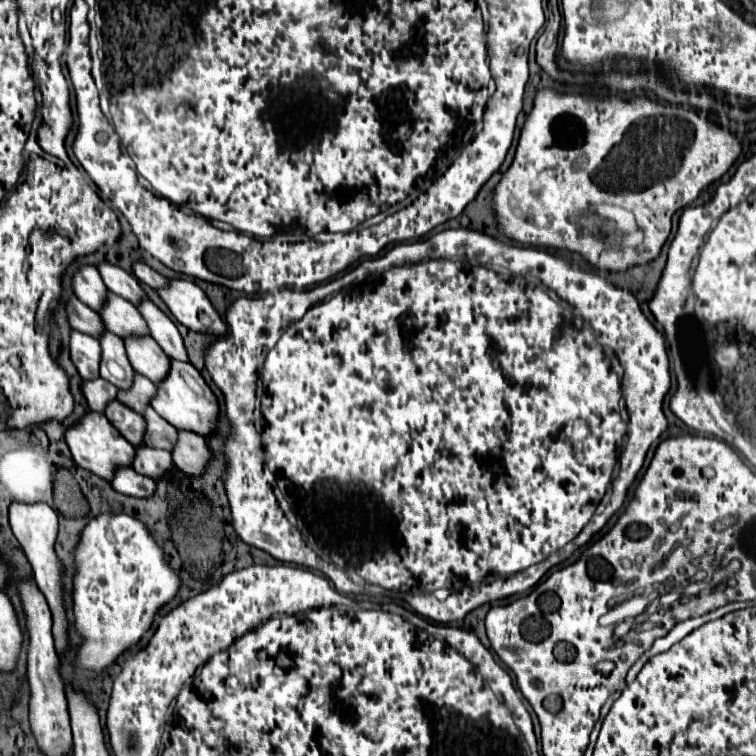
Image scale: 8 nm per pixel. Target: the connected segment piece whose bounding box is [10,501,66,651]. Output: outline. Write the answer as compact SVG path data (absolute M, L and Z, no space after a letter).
M16 503L10 505L10 527L14 537L18 539L28 563L32 565L34 579L44 593L52 617L54 617L54 627L52 633L56 637L56 649L62 651L66 647L66 613L62 609L62 565L54 553L54 541L56 541L56 531L58 531L58 515L56 511L46 505L46 503Z

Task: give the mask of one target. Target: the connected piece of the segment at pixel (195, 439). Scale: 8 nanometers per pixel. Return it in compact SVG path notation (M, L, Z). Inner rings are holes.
M178 429L178 439L172 447L172 461L182 473L190 477L202 475L204 465L208 461L208 449L204 437L186 429Z

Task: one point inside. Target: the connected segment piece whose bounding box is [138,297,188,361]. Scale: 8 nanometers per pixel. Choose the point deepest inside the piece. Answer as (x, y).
(164, 332)

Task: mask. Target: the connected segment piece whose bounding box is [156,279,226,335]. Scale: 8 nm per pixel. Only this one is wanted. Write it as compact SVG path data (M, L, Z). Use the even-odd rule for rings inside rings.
M168 279L166 287L156 289L160 299L168 305L168 309L172 311L172 315L186 325L192 331L210 331L214 335L224 335L226 325L222 323L222 319L218 317L218 313L214 311L210 299L204 295L204 291L186 279ZM202 315L208 315L212 319L212 327L204 327L204 323L200 321Z

